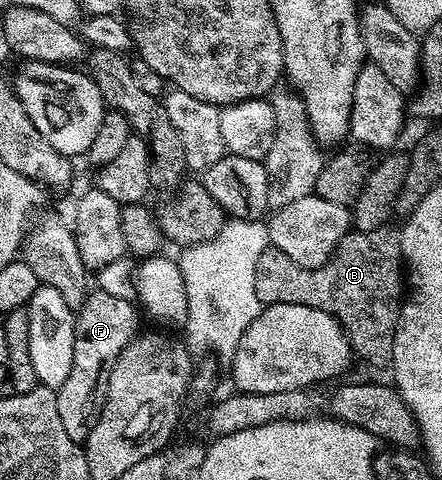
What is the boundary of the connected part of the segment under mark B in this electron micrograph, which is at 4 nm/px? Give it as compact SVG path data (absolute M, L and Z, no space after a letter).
M392 228L349 233L336 247L335 254L313 270L294 264L286 252L266 249L258 260L257 275L254 276L254 288L264 306L279 302L306 304L334 316L347 330L353 351L359 357L361 354L370 365L384 367L392 361L402 305L400 285L403 287L405 282L400 236Z

